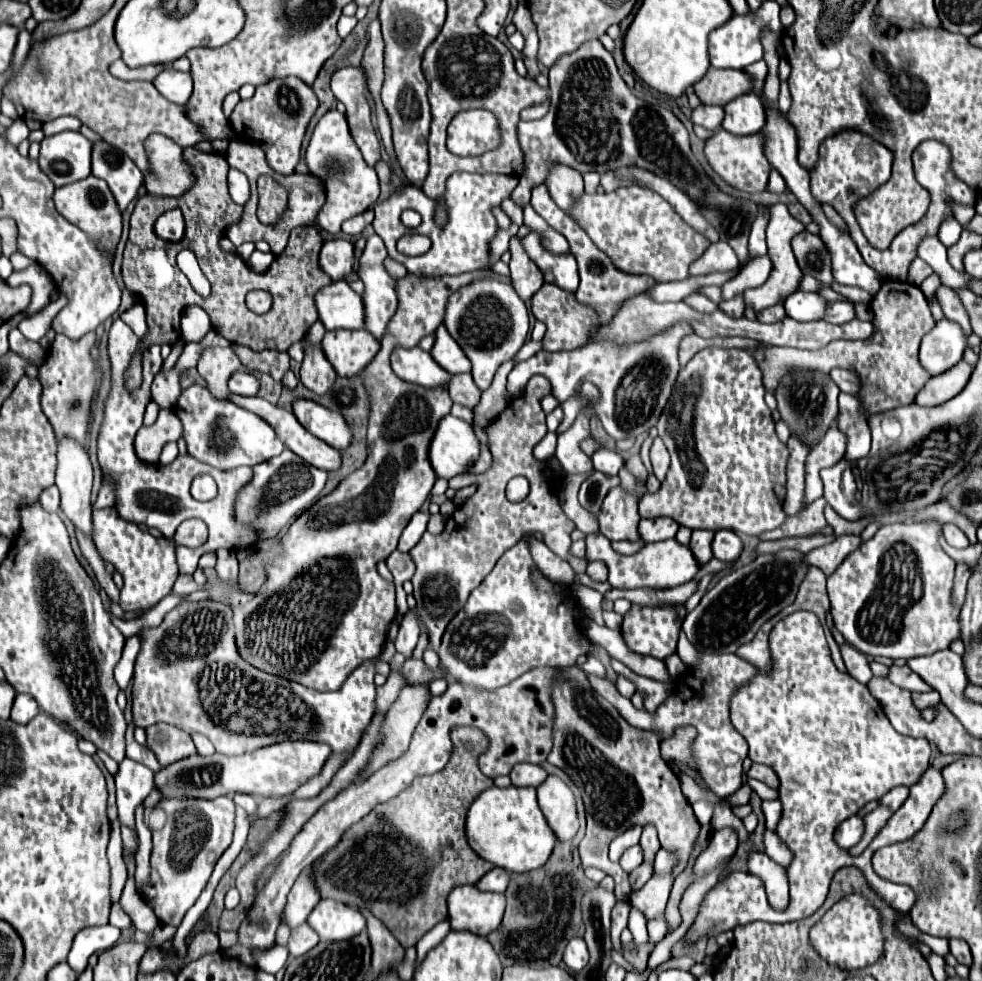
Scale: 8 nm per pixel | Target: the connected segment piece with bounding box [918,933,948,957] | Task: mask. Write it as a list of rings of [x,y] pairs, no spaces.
[[[920,933],[920,937],[918,937],[922,943],[926,943],[934,953],[938,953],[938,955],[946,955],[948,953],[948,939],[940,939],[940,937],[930,937],[930,935],[926,935],[926,933]]]

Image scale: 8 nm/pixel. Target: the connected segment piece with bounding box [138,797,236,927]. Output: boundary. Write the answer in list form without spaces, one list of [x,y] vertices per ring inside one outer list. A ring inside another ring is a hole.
[[[218,797],[212,801],[204,799],[162,799],[158,803],[166,811],[170,821],[174,821],[174,831],[152,831],[152,875],[150,885],[140,893],[148,905],[152,905],[156,917],[178,927],[186,911],[196,903],[202,889],[206,887],[210,873],[220,859],[220,855],[230,847],[232,833],[236,827],[236,805],[230,797]]]

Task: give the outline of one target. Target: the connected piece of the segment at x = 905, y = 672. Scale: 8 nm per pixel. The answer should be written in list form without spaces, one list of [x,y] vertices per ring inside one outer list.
[[[892,665],[888,677],[890,677],[890,681],[892,681],[894,685],[898,685],[898,687],[902,687],[902,689],[908,689],[908,691],[920,691],[920,693],[932,691],[930,685],[928,685],[924,679],[920,679],[914,671],[910,671],[908,665],[904,665],[904,667]]]

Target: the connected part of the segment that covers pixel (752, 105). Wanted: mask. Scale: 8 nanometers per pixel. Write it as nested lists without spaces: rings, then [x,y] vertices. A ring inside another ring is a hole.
[[[754,93],[740,95],[724,105],[722,127],[732,135],[754,135],[762,129],[766,111]]]

